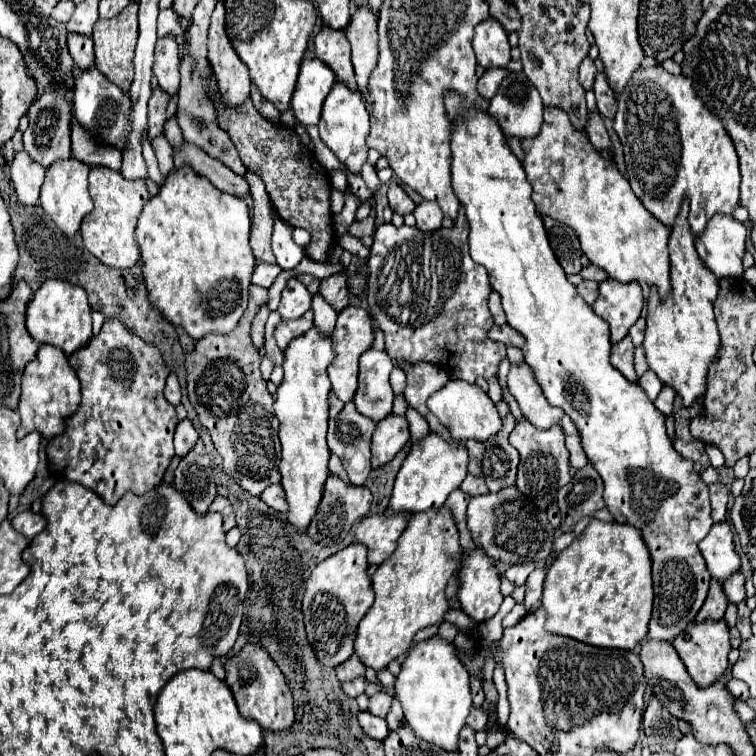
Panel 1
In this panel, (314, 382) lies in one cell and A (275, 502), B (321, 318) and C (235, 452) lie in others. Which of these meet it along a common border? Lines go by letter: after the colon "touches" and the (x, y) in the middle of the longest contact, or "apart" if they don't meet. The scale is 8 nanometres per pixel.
A: touches (284, 496)
B: touches (320, 332)
C: touches (278, 439)

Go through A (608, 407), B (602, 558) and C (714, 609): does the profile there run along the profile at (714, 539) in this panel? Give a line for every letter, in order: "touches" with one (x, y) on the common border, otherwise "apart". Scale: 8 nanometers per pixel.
A: touches (701, 552)
B: apart
C: touches (717, 580)

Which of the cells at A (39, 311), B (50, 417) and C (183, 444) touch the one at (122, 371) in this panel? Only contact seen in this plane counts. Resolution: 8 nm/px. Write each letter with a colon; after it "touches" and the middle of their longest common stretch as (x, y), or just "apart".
A: touches (80, 348)
B: touches (80, 398)
C: touches (172, 438)

